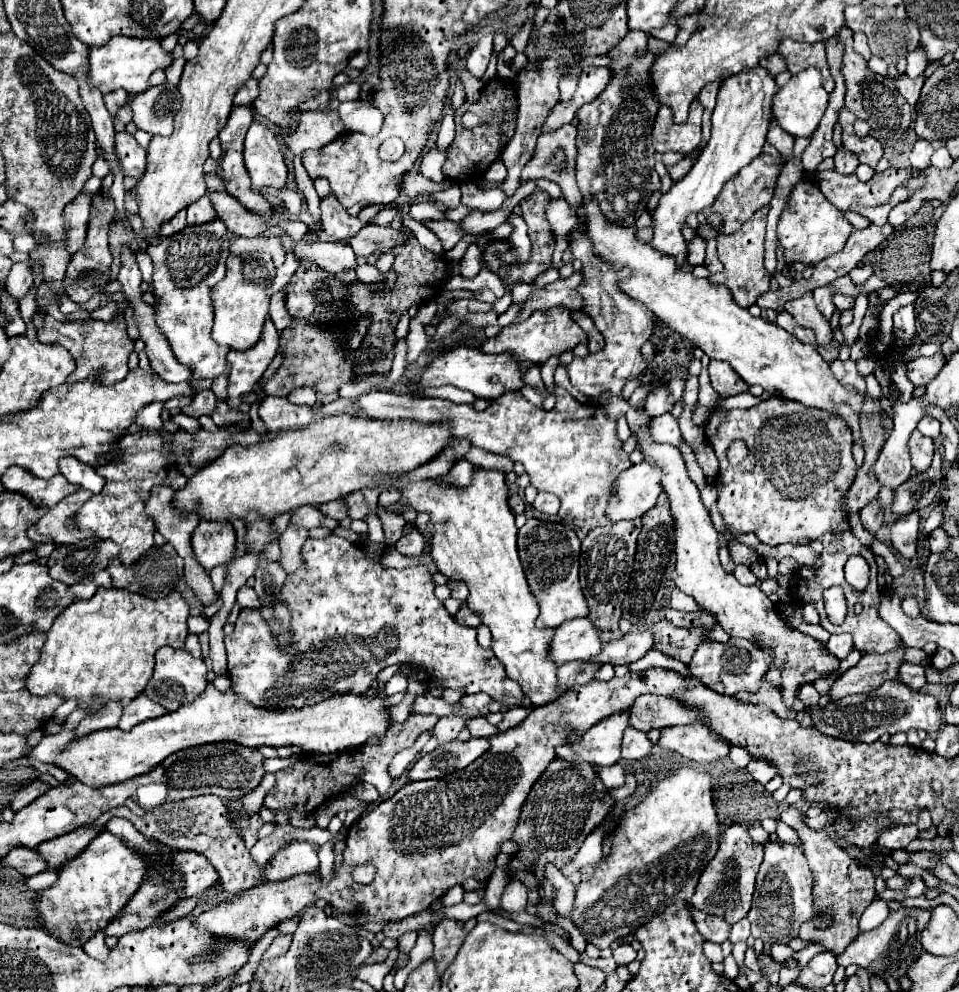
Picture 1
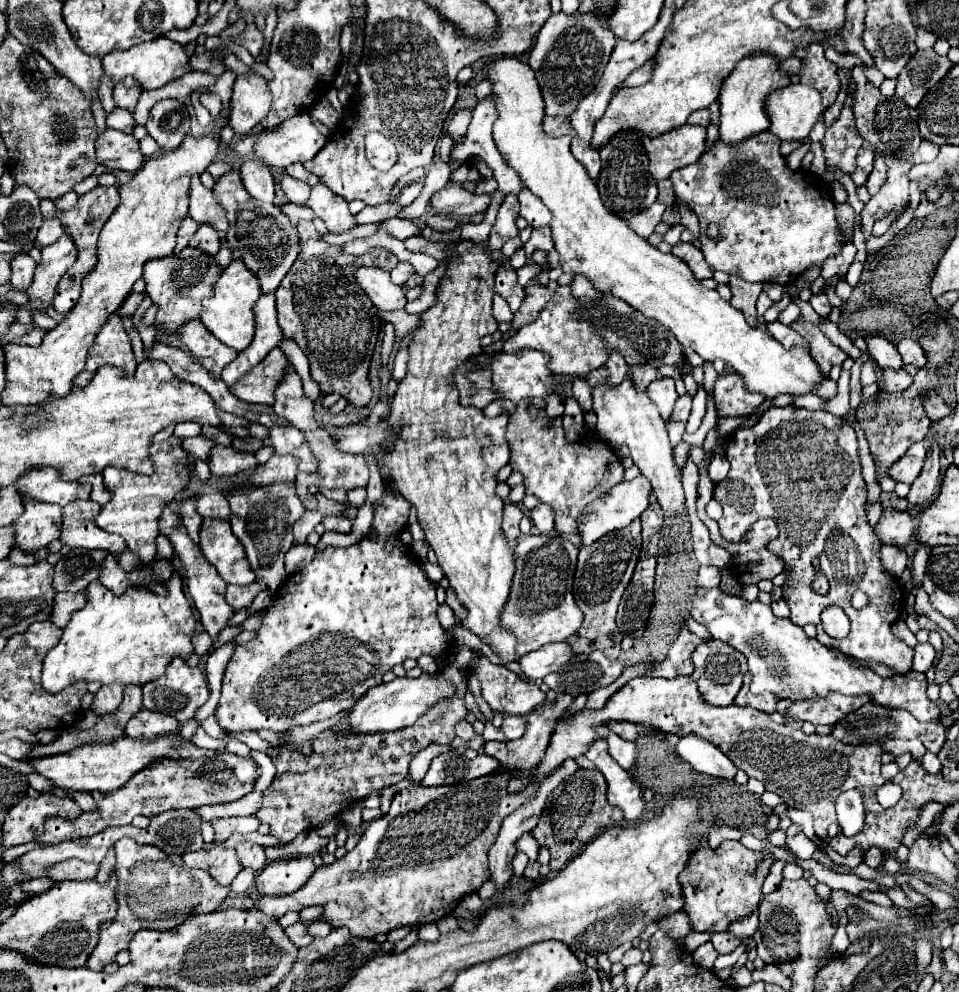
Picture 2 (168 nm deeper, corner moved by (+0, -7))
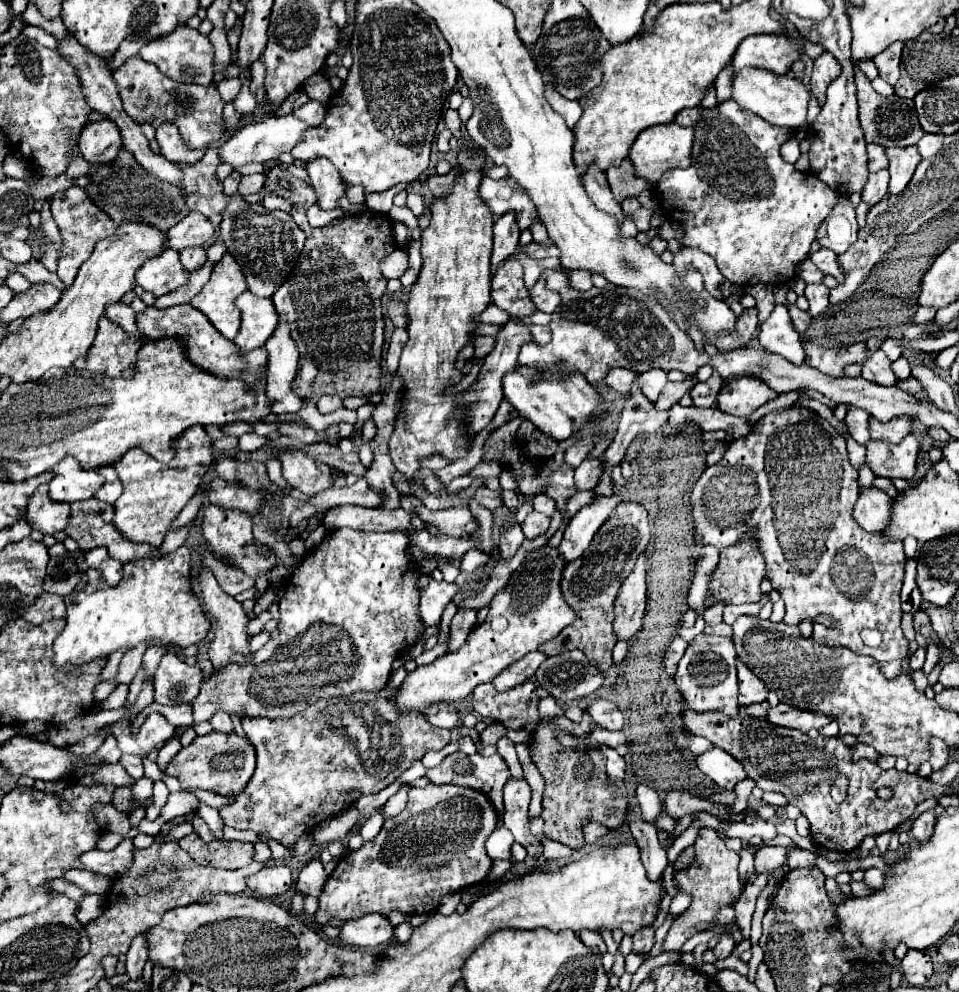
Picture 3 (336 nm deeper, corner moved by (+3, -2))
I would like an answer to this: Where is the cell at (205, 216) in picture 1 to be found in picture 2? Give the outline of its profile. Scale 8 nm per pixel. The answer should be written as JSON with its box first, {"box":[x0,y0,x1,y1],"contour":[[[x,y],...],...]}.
{"box":[189,222,221,254],"contour":[[[203,222],[203,224],[199,224],[197,232],[193,234],[189,246],[201,248],[207,254],[217,254],[217,250],[221,248],[221,236],[219,236],[219,232],[211,224],[205,224]]]}

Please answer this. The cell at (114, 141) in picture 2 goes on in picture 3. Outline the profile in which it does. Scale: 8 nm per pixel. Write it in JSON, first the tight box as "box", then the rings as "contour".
{"box":[78,119,122,165],"contour":[[[102,119],[84,125],[78,147],[90,165],[102,165],[114,161],[118,149],[122,149],[122,139],[118,127],[110,119]]]}

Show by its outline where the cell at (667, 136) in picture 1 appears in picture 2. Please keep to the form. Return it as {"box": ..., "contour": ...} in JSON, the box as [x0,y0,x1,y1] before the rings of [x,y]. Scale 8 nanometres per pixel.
{"box":[645,124,705,180],"contour":[[[685,124],[659,138],[645,136],[645,150],[649,154],[649,172],[655,180],[669,178],[677,168],[695,164],[705,152],[705,126]]]}

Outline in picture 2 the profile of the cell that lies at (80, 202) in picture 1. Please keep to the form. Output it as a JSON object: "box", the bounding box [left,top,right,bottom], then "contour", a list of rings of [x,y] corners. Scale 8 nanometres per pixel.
{"box":[29,228,77,310],"contour":[[[63,228],[63,236],[41,250],[43,260],[37,264],[33,286],[29,286],[29,306],[31,310],[47,308],[55,296],[55,288],[59,278],[73,266],[77,258],[77,246],[69,236],[67,228]]]}

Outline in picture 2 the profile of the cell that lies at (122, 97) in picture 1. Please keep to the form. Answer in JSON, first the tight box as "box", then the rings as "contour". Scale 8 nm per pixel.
{"box":[113,78,141,112],"contour":[[[127,78],[125,82],[119,82],[115,88],[113,88],[113,98],[115,98],[115,104],[119,108],[125,108],[129,112],[135,110],[135,104],[141,96],[141,88],[137,86],[137,82],[133,82],[133,78]]]}

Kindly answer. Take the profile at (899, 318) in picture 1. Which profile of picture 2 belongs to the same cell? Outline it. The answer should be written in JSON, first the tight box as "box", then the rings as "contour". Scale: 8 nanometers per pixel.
{"box":[897,338,925,368],"contour":[[[901,338],[899,344],[897,344],[897,350],[899,350],[899,354],[901,354],[901,358],[903,358],[905,364],[915,364],[917,368],[925,366],[923,350],[921,350],[921,346],[919,346],[915,340],[911,340],[911,338]]]}

